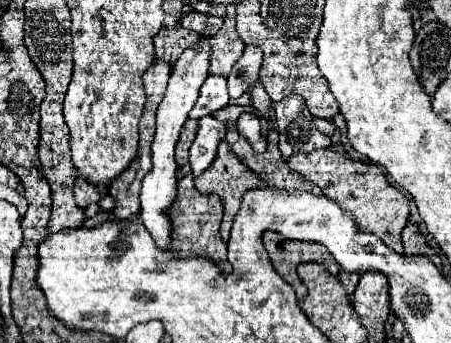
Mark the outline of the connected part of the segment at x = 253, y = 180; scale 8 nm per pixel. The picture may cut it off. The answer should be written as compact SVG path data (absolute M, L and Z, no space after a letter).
M221 142L215 162L209 166L209 170L195 178L195 188L201 194L217 194L221 198L225 208L221 222L221 238L227 242L233 218L241 208L243 194L253 188L265 188L265 182L253 176L253 172L239 162L239 158L229 150L229 146Z

